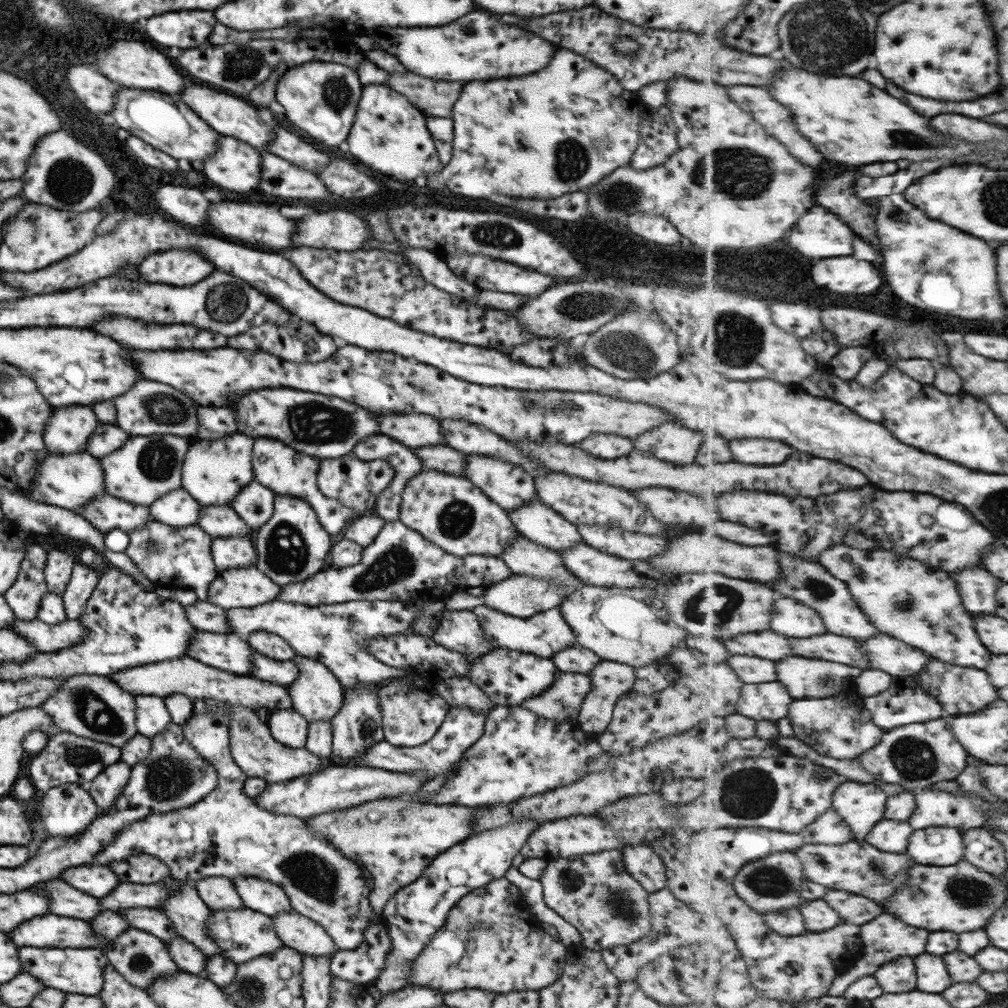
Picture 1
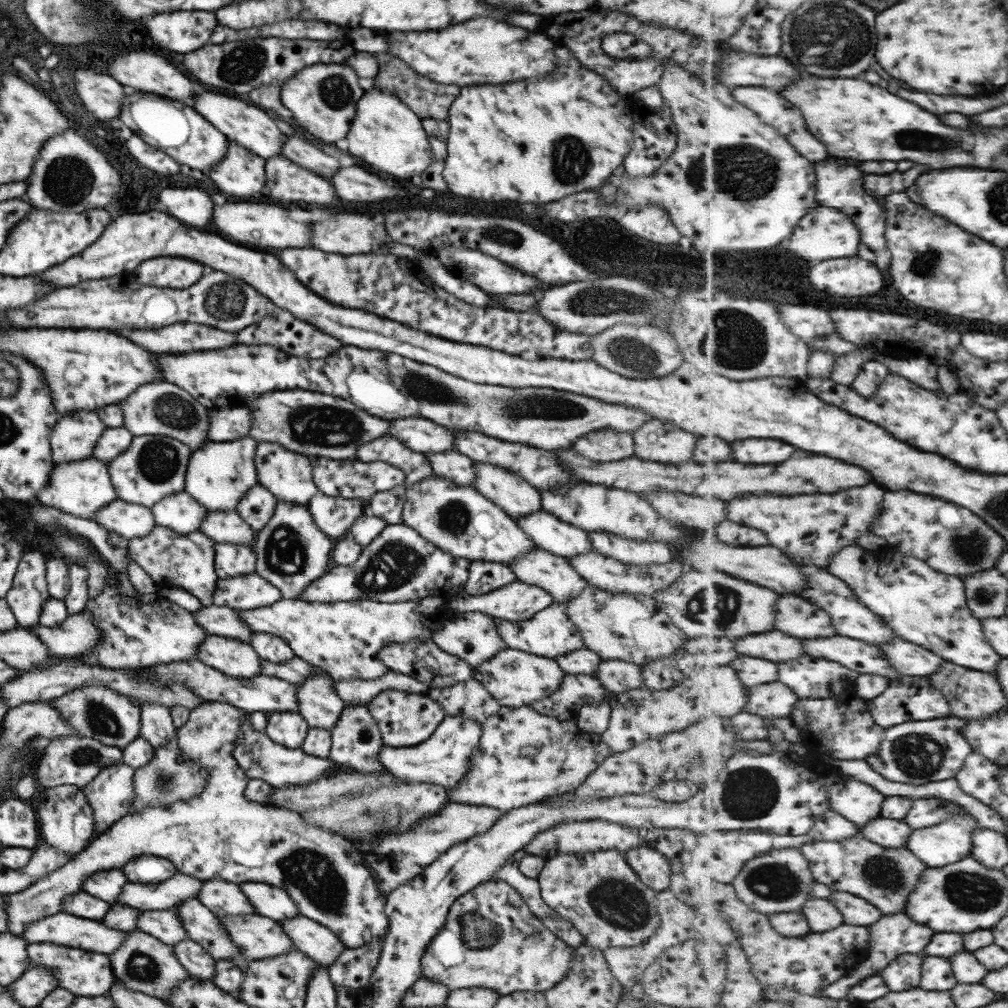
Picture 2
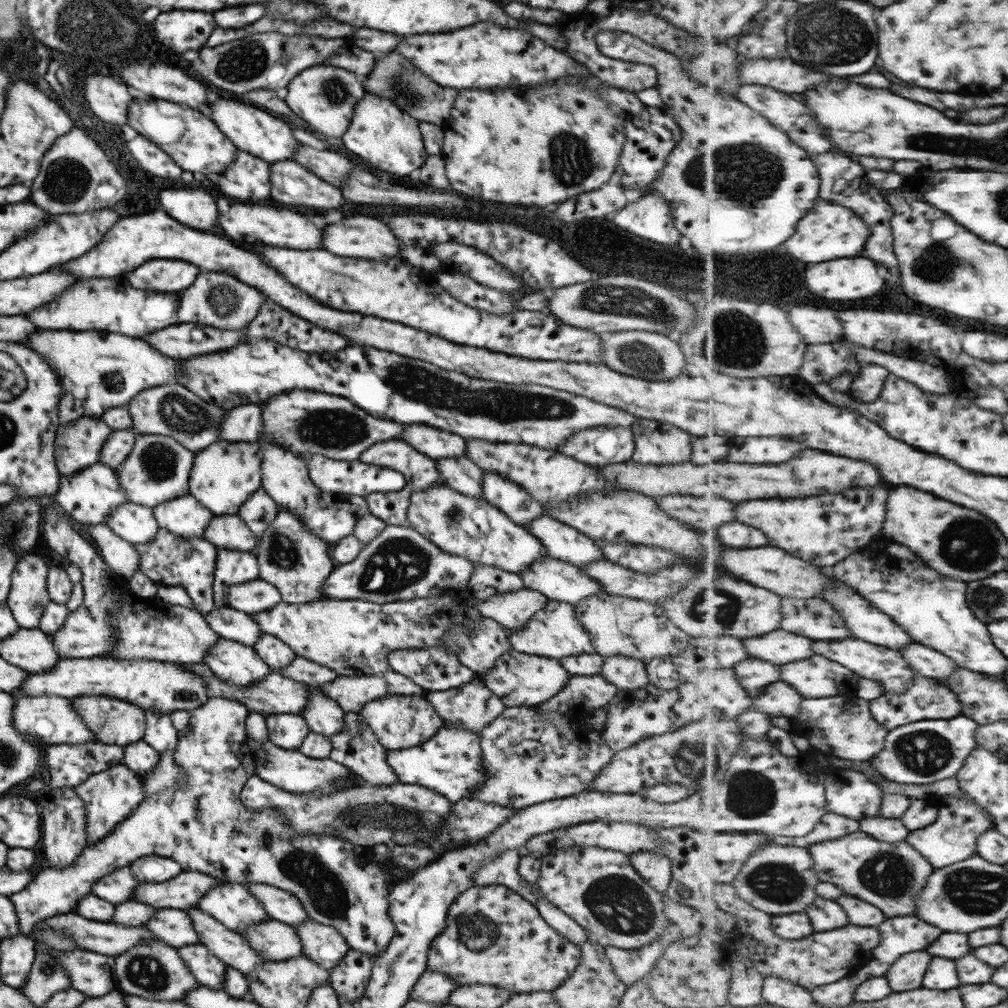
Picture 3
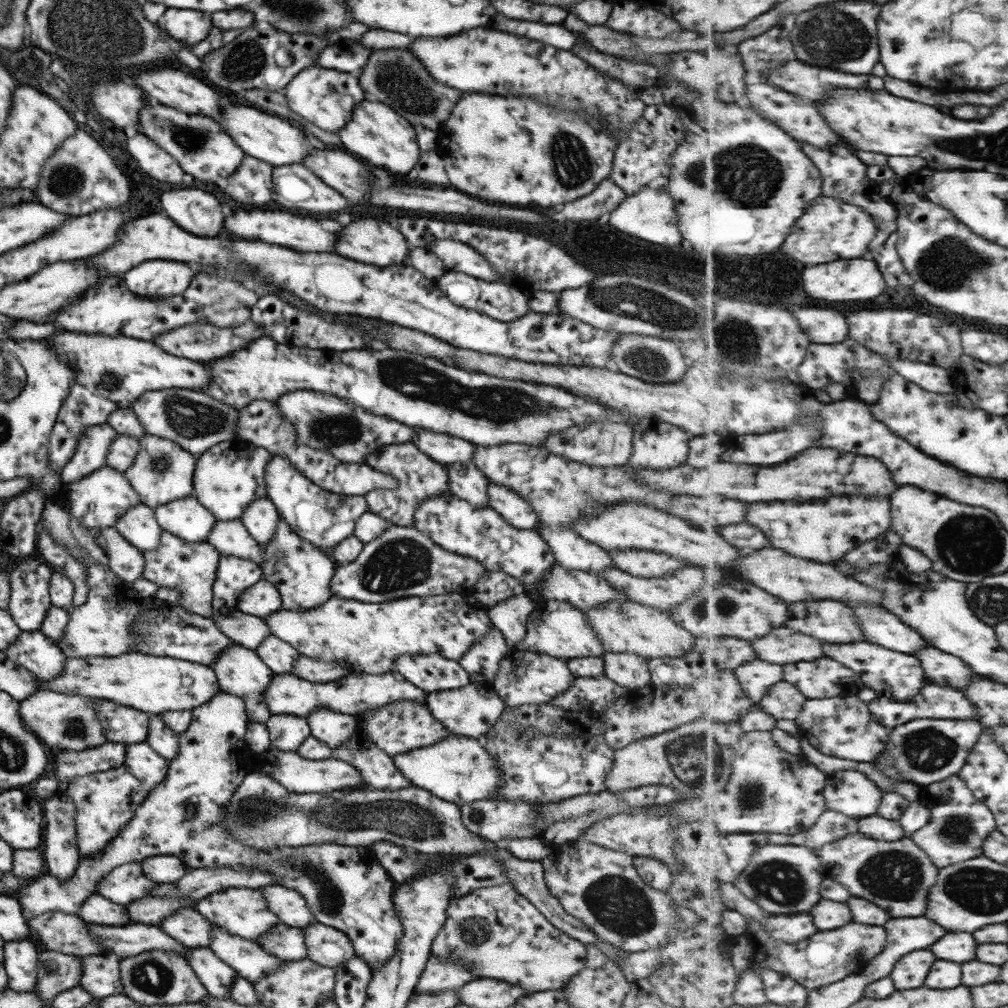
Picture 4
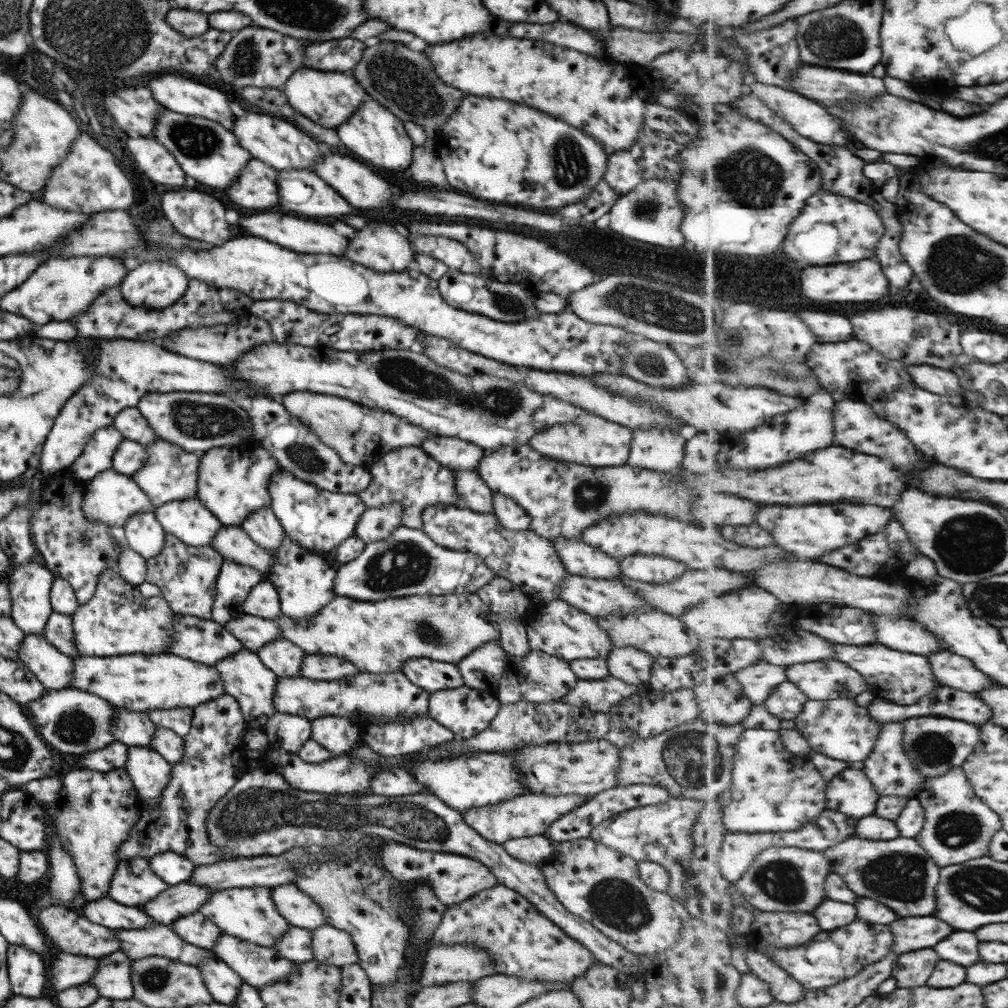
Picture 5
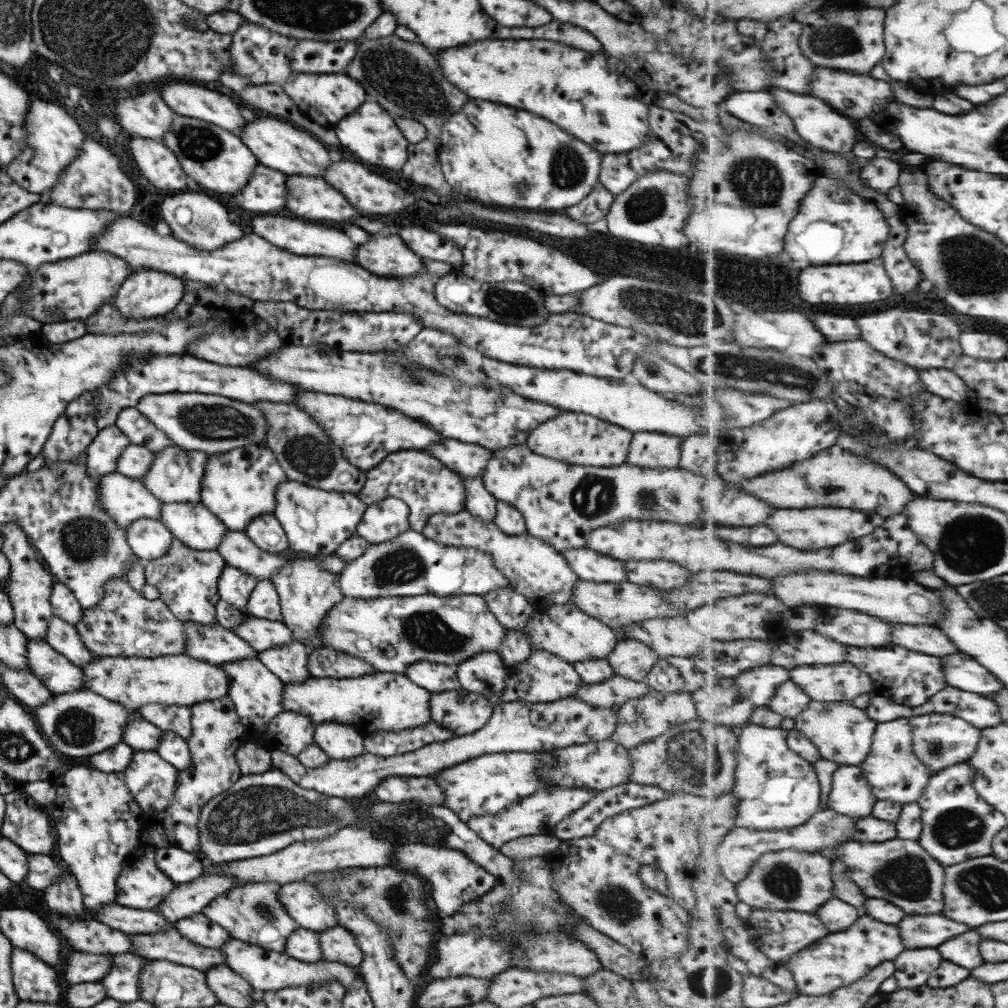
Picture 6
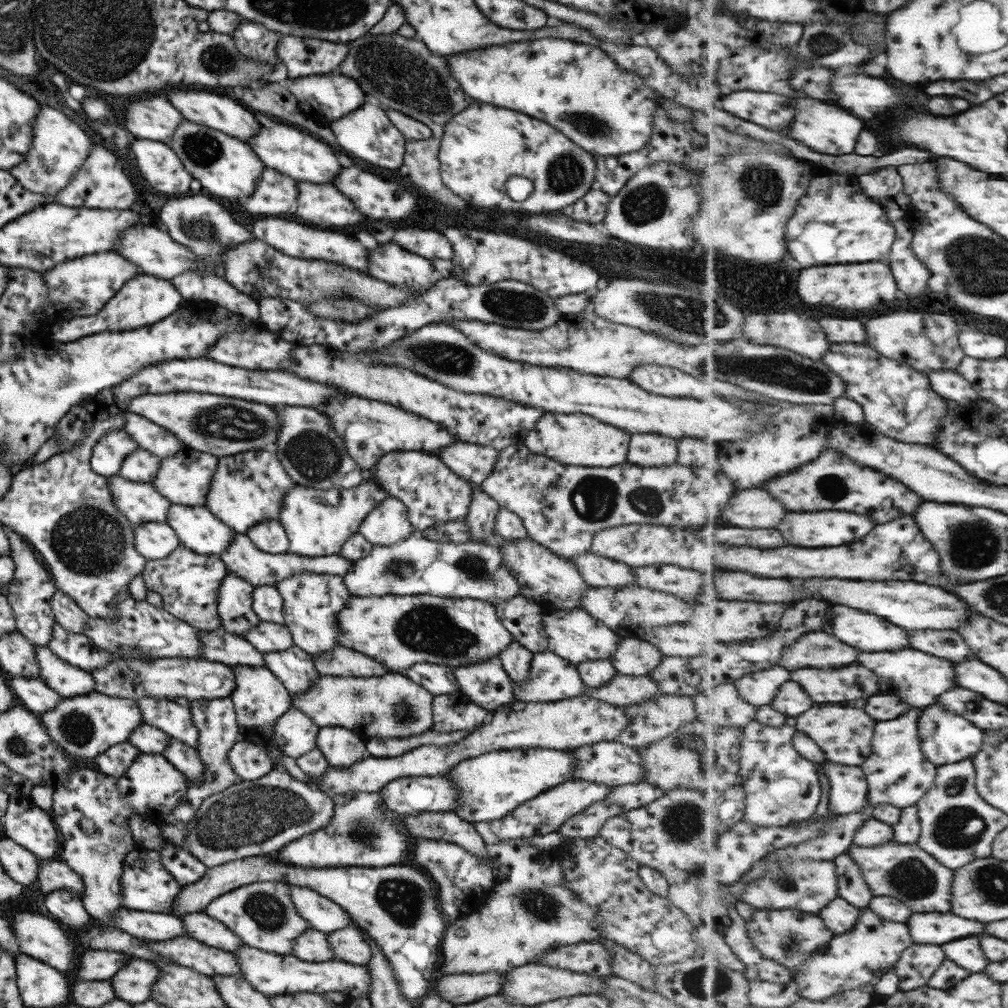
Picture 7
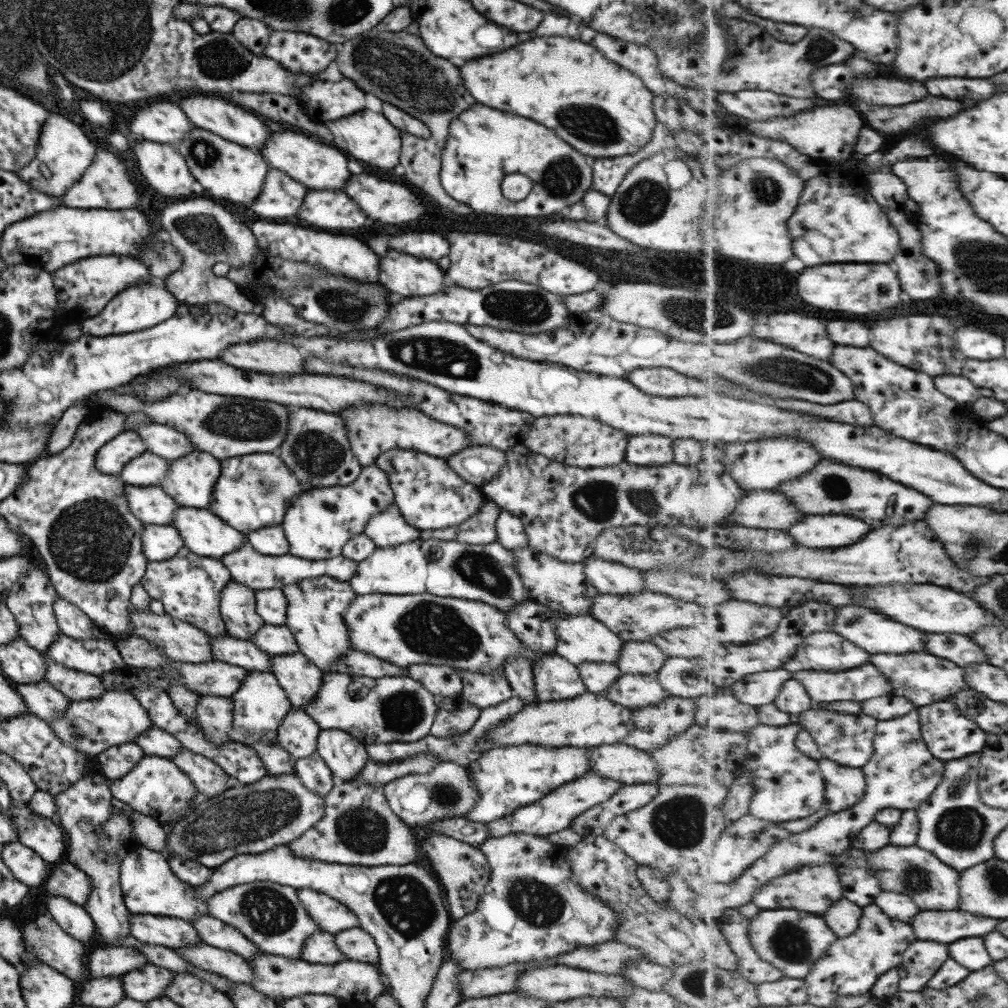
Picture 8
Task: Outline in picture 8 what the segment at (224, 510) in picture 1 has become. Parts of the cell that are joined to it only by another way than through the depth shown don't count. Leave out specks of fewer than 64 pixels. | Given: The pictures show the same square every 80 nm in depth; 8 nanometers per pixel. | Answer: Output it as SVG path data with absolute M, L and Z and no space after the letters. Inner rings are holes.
M248 541L242 542L241 546L223 556L220 562L229 571L231 580L249 587L252 591L268 588L280 589L301 579L312 579L320 576L348 581L357 568L357 564L353 560L347 560L341 555L327 560L303 560L289 553L281 556L265 556L255 552Z

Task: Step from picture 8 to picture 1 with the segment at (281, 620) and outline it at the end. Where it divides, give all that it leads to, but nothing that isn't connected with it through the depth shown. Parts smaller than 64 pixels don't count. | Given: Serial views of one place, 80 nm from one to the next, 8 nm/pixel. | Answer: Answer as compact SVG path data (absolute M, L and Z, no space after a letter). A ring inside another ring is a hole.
M254 565L229 568L216 573L215 578L209 581L206 600L224 609L256 607L274 601L279 589Z

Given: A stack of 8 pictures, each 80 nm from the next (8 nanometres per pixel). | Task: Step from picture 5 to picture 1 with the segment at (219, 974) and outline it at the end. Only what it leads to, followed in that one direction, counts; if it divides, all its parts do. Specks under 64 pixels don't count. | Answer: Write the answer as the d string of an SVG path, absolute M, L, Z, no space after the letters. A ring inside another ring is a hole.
M177 935L165 945L171 960L176 964L179 971L199 976L204 974L202 970L207 956L197 950L193 944Z

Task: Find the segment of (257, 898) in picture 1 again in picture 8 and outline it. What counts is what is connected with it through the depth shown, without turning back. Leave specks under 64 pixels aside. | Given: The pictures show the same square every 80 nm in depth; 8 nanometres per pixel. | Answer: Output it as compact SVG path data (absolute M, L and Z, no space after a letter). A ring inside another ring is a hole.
M309 888L296 890L297 900L309 918L321 931L334 935L336 932L357 927L359 921L353 912L332 897Z

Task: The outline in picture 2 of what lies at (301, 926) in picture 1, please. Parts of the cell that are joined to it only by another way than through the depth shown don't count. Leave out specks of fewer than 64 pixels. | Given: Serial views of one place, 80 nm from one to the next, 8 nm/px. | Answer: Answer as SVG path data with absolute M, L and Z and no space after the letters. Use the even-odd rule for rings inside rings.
M297 915L280 920L281 930L289 937L295 949L317 964L327 967L344 948L344 944L325 925Z

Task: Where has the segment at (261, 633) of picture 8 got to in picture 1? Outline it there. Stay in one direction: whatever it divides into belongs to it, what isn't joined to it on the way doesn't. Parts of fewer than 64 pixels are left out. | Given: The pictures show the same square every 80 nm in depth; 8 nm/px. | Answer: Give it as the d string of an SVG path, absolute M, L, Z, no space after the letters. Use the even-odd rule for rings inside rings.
M195 598L190 605L183 605L182 609L186 620L197 631L233 633L228 627L224 608Z

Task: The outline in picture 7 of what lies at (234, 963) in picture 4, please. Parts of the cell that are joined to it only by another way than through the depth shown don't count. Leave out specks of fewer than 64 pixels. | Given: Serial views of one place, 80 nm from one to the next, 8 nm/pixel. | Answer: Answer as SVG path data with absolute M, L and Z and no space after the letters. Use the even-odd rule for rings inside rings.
M247 945L230 952L236 960L242 977L257 991L266 996L290 992L342 992L347 999L359 995L368 996L370 976L365 965L349 964L337 960L305 962L293 955L263 952Z

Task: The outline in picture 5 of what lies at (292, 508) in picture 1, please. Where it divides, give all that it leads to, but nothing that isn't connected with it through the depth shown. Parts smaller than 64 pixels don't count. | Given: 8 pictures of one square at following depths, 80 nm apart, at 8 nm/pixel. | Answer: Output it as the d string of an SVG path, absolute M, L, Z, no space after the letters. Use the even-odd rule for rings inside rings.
M285 534L277 548L267 551L273 558L273 564L266 570L264 578L276 588L281 614L300 621L315 614L335 597L332 586L336 569L331 568L323 558L294 543Z

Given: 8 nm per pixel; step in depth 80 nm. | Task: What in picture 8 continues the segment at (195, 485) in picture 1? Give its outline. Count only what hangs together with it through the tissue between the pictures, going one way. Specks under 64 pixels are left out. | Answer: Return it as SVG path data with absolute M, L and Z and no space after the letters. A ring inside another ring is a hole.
M256 452L220 460L220 473L206 508L243 534L282 523L289 501L304 490L275 452Z

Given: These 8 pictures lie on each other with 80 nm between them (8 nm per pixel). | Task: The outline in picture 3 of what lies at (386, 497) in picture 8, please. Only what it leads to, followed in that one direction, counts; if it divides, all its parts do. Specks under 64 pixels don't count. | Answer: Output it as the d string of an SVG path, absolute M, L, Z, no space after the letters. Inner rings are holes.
M265 443L260 445L260 461L262 489L279 508L297 515L309 532L327 544L335 544L338 540L351 535L357 519L368 512L364 497L336 496L319 490L309 478L305 461L289 450Z

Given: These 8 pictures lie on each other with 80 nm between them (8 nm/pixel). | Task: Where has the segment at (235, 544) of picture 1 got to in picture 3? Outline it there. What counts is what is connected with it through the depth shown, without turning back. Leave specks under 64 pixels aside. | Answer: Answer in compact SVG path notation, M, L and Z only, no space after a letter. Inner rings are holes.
M216 549L214 579L212 582L213 608L225 606L222 594L229 585L258 578L258 567L253 552Z

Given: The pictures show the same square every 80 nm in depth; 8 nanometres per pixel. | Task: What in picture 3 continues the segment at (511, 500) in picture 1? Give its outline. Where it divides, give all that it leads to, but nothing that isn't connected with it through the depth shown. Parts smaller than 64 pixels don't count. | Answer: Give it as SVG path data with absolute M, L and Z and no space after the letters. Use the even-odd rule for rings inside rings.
M482 471L482 498L498 508L511 522L524 526L543 514L542 506L512 480L491 471Z

